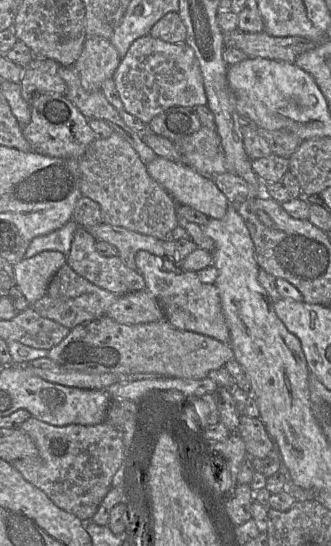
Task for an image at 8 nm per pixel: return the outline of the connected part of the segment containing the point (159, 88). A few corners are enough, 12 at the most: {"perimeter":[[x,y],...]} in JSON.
{"perimeter":[[136,39],[114,72],[124,110],[147,125],[207,104],[186,42]]}

